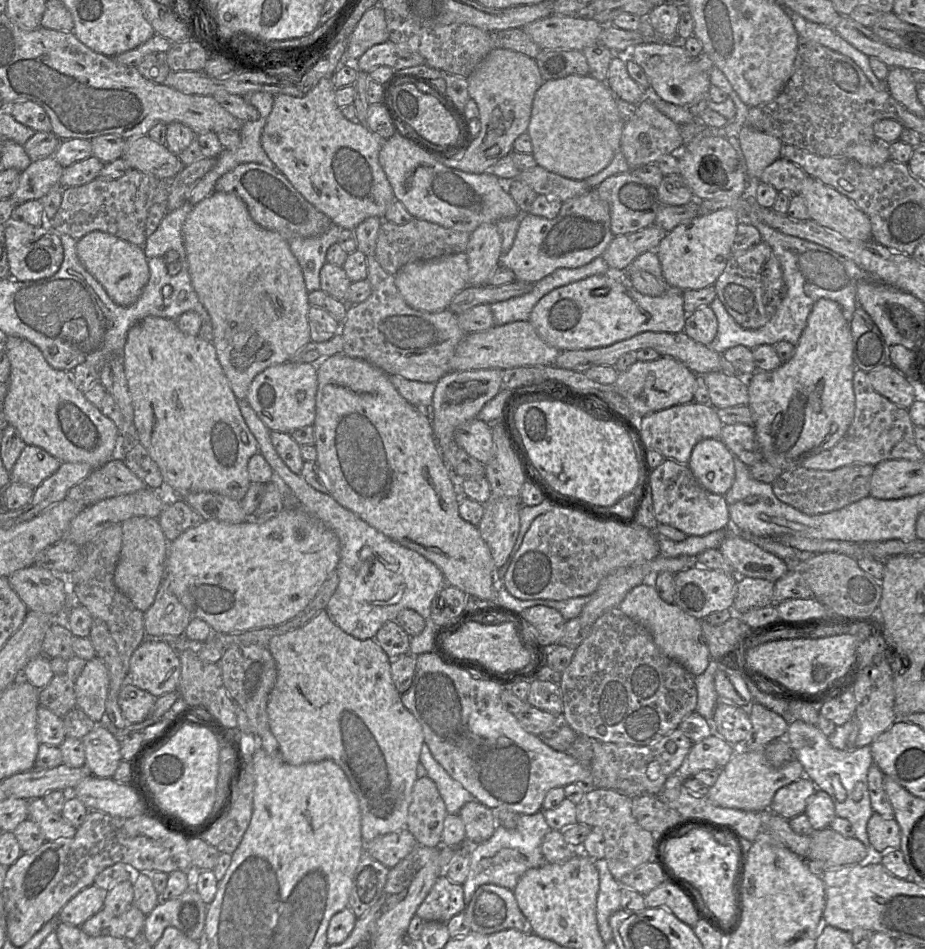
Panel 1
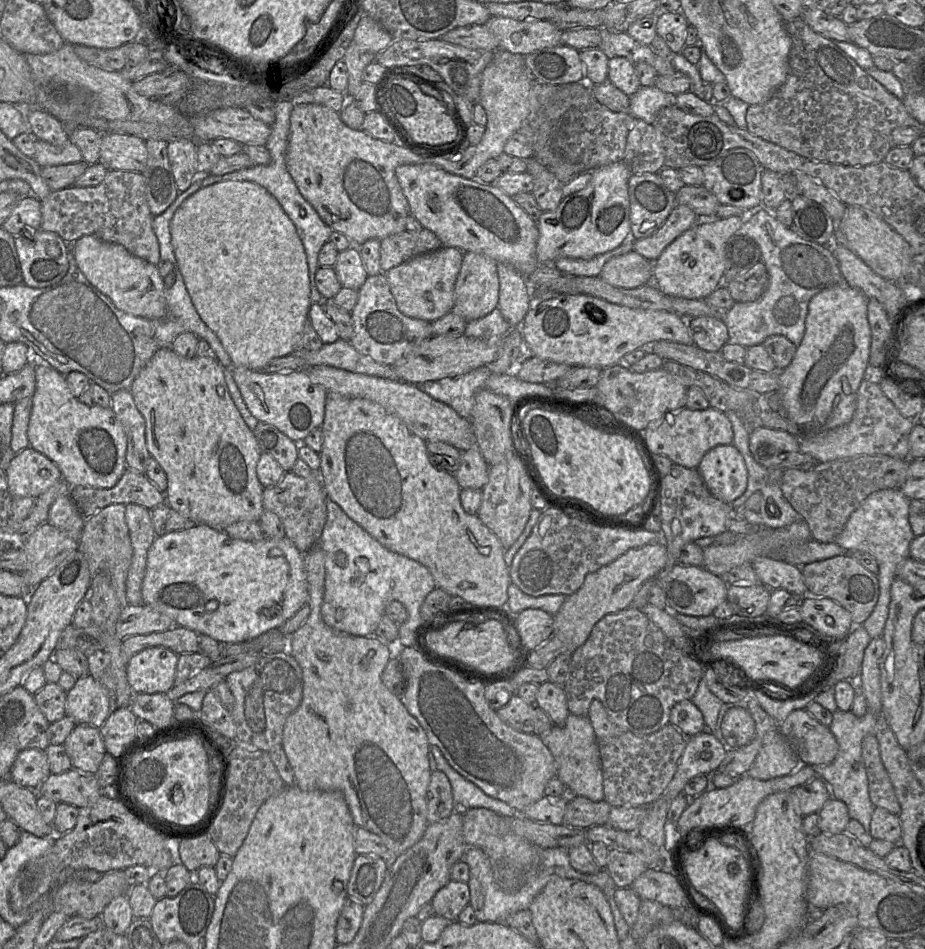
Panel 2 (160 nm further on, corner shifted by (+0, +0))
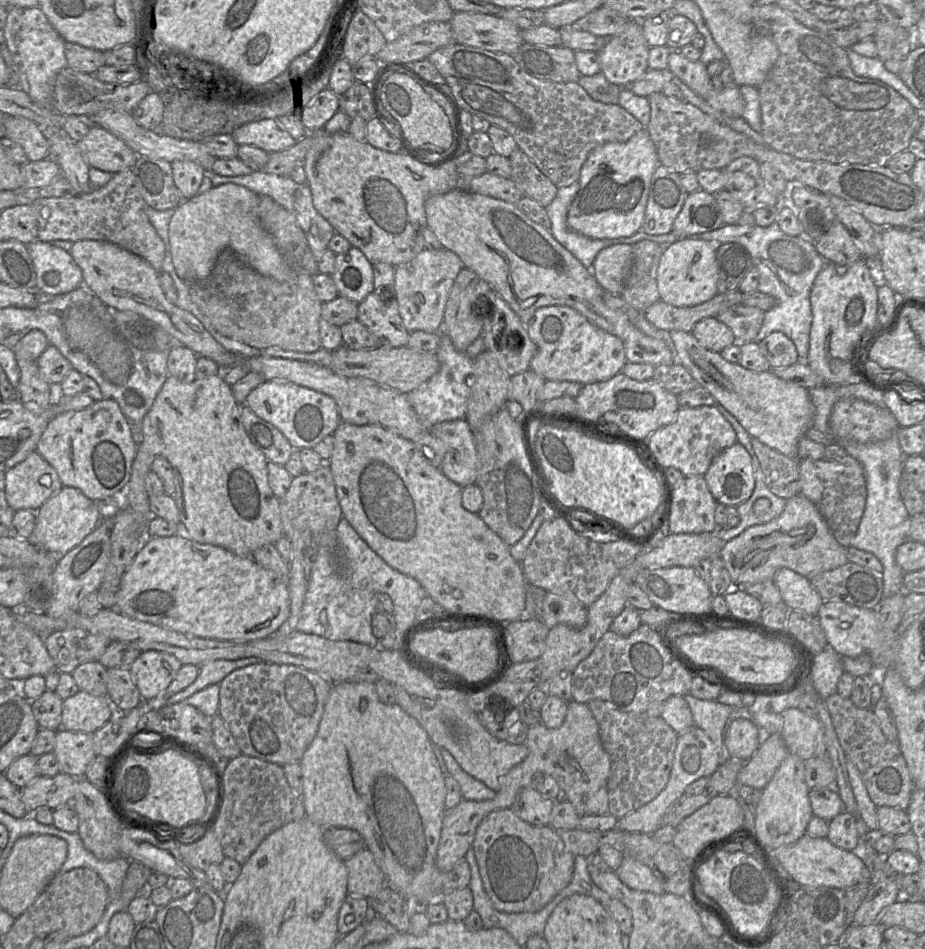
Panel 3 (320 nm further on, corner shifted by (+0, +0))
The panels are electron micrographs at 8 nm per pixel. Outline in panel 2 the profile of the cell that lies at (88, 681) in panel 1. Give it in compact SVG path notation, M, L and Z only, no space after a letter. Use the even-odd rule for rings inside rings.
M90 674L79 677L67 692L66 716L76 725L90 725L100 729L116 708L109 691Z

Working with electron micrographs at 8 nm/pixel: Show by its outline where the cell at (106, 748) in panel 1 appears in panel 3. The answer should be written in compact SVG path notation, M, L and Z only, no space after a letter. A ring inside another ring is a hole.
M59 729L53 753L60 773L74 778L84 778L85 773L97 756L94 750L93 734Z

